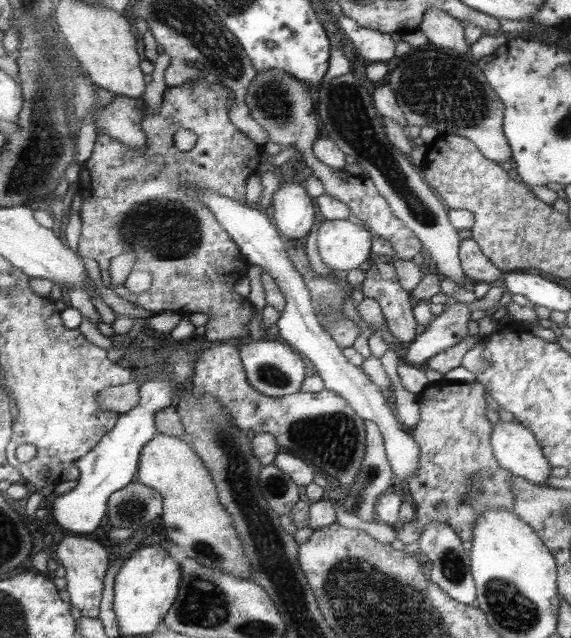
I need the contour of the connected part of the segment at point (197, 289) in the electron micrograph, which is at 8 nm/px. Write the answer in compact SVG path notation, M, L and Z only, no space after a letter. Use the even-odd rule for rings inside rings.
M203 78L199 82L189 82L187 86L169 88L163 98L163 106L159 110L145 110L143 128L149 138L147 152L135 152L133 148L125 146L123 142L99 134L95 154L89 162L81 164L75 178L79 184L79 196L83 200L81 208L81 222L83 230L79 236L79 256L87 260L95 260L101 268L103 284L115 290L125 300L135 302L153 312L175 312L179 316L187 314L211 314L211 322L207 324L205 336L209 342L233 340L249 336L249 322L255 314L253 304L235 292L239 280L247 276L249 260L241 252L241 246L233 240L229 230L219 222L211 208L201 204L199 200L189 196L185 184L205 186L221 196L229 196L241 204L247 204L247 180L249 176L259 174L261 166L261 152L259 144L253 142L231 118L231 104L229 92L219 82L211 82L211 78ZM181 130L193 130L199 136L199 144L191 152L181 152L175 148L175 134ZM121 254L137 254L141 266L147 266L153 276L153 286L147 292L133 294L129 286L117 286L111 274L113 260Z

